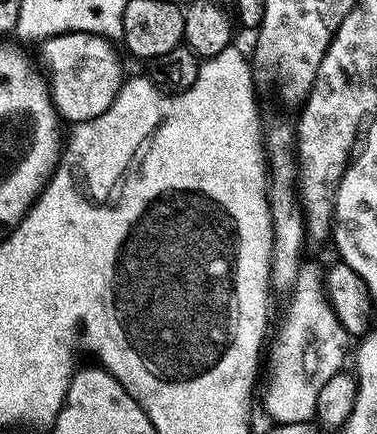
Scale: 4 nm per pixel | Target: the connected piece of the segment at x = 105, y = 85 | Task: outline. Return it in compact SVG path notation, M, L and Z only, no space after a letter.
M67 32L48 37L40 42L39 49L43 65L49 73L50 100L62 120L70 124L92 121L111 109L123 82L112 42L89 32Z

